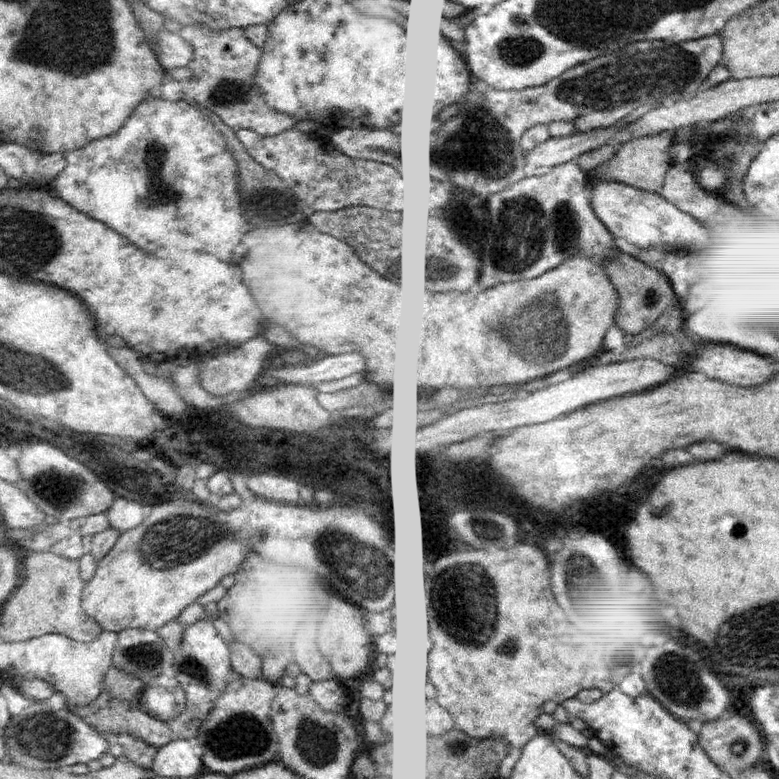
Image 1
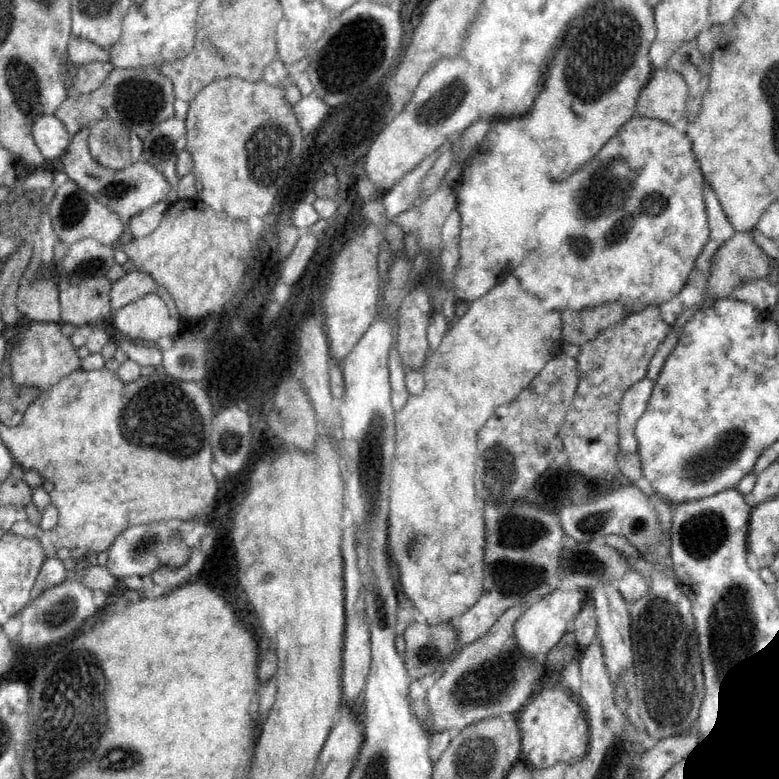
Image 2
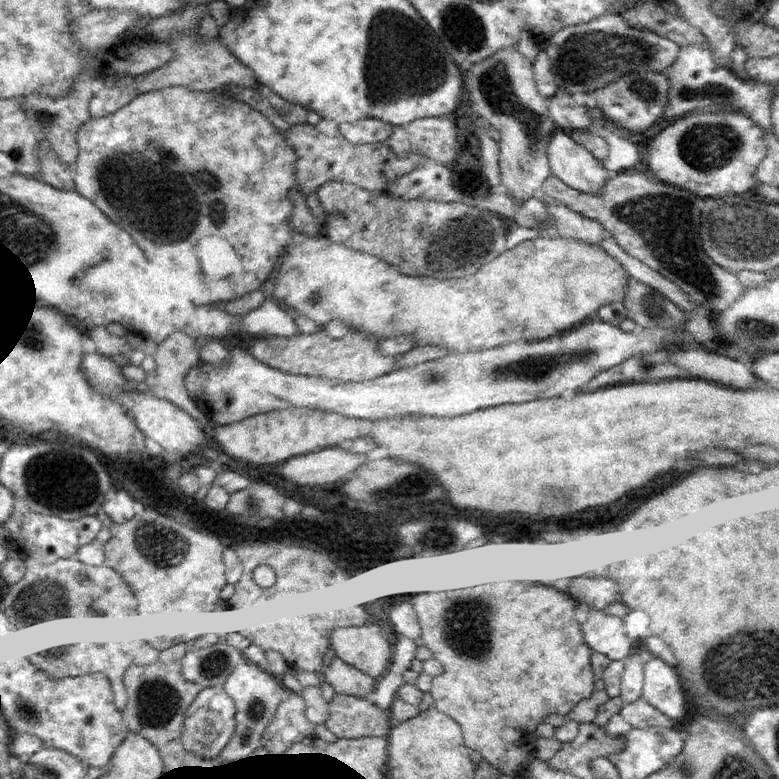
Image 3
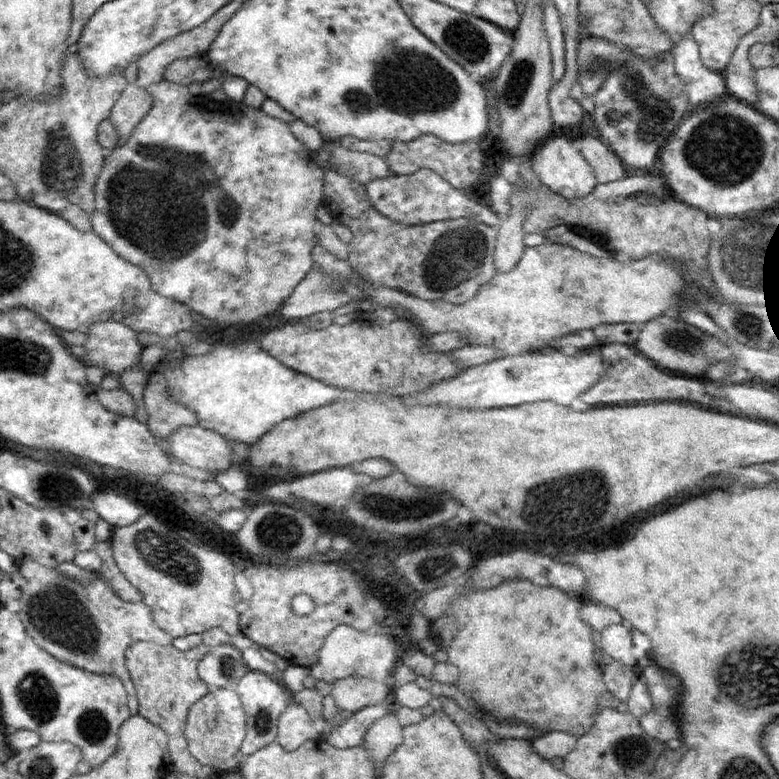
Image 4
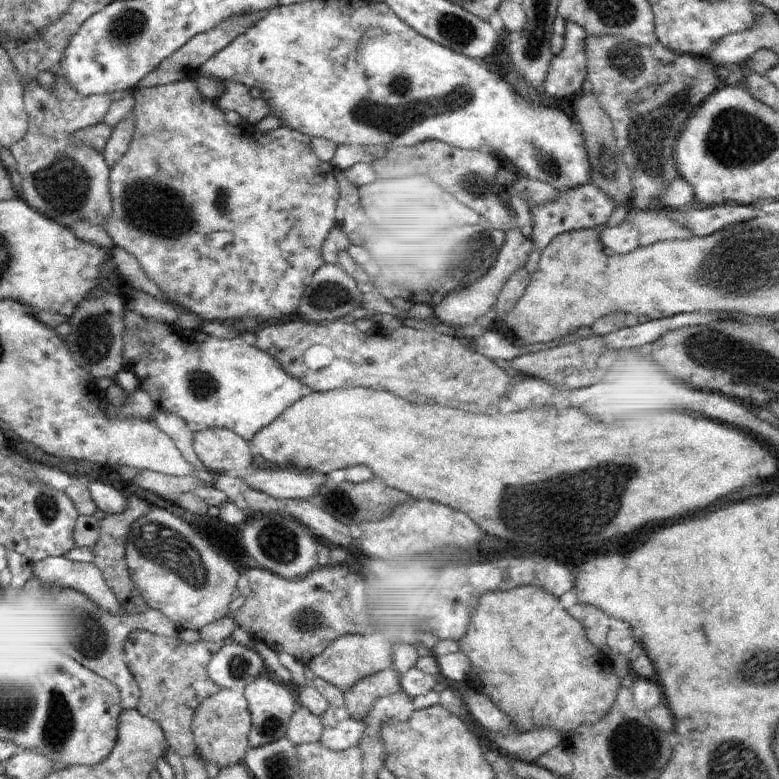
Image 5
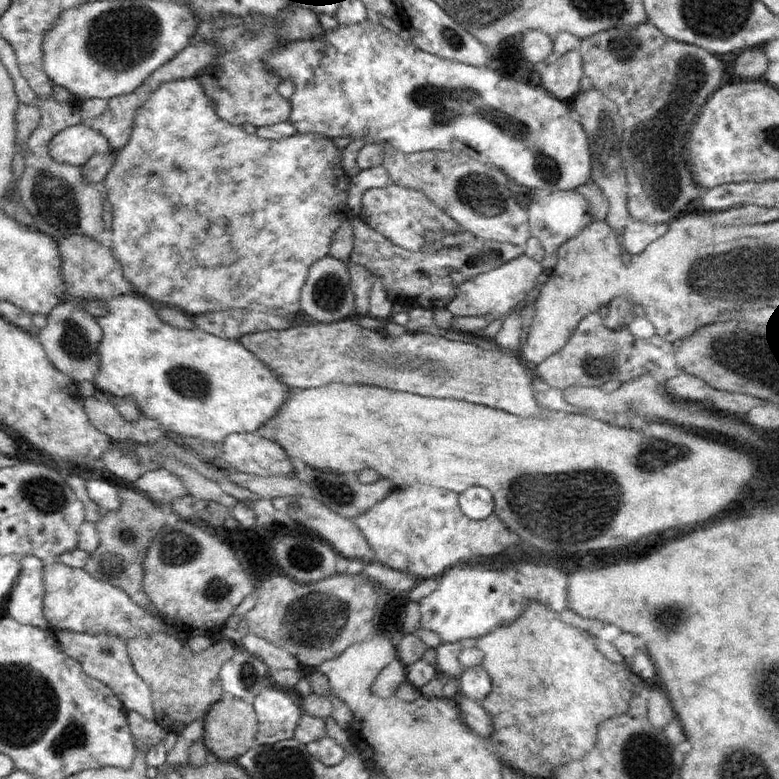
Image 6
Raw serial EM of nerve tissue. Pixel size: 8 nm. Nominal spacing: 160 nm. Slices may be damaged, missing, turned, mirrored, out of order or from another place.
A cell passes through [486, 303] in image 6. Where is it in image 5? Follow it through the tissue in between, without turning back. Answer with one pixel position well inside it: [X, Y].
[466, 307]

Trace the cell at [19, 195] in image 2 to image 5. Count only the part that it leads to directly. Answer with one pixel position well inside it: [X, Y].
[336, 778]

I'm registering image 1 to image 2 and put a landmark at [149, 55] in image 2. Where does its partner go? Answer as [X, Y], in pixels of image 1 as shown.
[77, 683]

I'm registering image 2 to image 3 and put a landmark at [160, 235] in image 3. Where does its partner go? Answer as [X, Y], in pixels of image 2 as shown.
[567, 193]

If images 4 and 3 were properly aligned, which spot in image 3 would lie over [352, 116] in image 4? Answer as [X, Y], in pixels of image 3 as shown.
[350, 106]

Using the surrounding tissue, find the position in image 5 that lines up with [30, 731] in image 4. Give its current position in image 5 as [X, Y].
[19, 724]

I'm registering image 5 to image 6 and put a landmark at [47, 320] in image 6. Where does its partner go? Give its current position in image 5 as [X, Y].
[64, 318]

